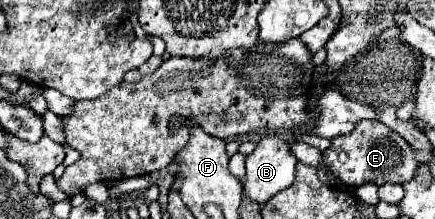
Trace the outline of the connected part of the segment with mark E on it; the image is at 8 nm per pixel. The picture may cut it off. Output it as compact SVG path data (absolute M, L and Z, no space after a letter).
M360 121L354 129L354 133L332 139L330 149L322 153L324 165L342 179L344 185L358 187L364 183L404 183L414 177L414 171L418 167L414 149L392 129L388 129L380 121Z

